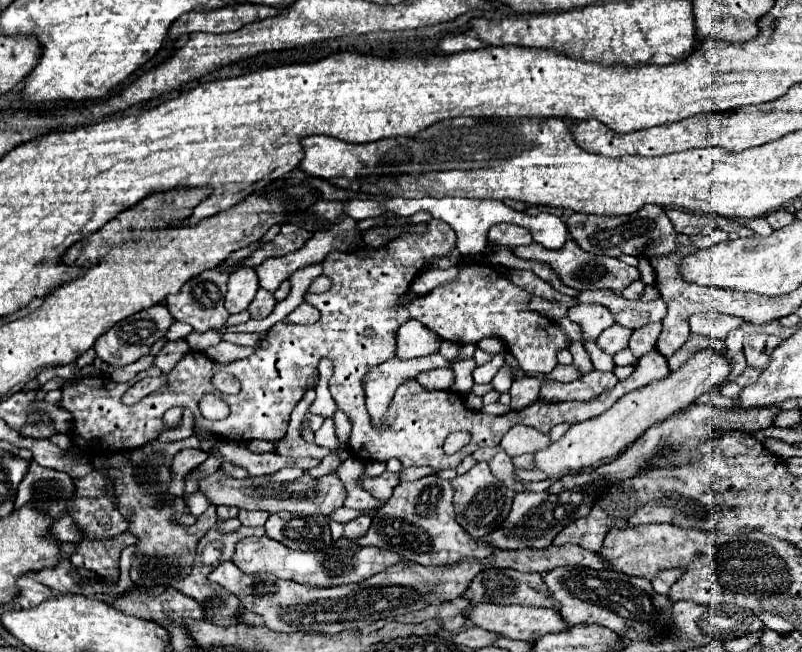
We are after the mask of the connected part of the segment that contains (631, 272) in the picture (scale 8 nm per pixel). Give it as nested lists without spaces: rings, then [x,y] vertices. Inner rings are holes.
[[[568,239],[568,245],[564,245],[564,249],[560,249],[560,251],[550,251],[550,249],[544,249],[540,243],[532,243],[532,245],[524,245],[524,247],[514,247],[512,253],[516,257],[522,257],[522,259],[534,259],[534,261],[548,263],[558,273],[558,277],[564,285],[574,287],[578,291],[582,291],[582,289],[600,289],[600,287],[610,289],[610,291],[622,291],[632,281],[640,279],[640,273],[638,273],[636,267],[630,267],[630,265],[622,263],[620,259],[586,253],[572,239]]]

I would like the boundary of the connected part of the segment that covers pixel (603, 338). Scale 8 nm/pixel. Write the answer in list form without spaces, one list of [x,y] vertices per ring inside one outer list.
[[[614,324],[598,337],[598,345],[600,345],[600,349],[604,349],[606,353],[616,355],[620,349],[626,349],[626,347],[628,347],[628,341],[630,341],[630,335],[632,335],[632,333],[632,330]]]

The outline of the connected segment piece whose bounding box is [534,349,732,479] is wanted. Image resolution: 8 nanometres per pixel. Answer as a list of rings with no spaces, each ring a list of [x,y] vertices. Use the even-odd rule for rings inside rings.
[[[708,349],[690,357],[676,373],[668,373],[666,381],[656,381],[656,385],[646,385],[644,389],[636,389],[626,393],[612,409],[604,411],[602,417],[594,417],[594,421],[582,421],[572,425],[562,439],[550,443],[550,447],[540,449],[534,453],[534,471],[542,471],[548,479],[562,477],[568,471],[580,471],[592,467],[602,459],[616,457],[624,449],[628,449],[634,441],[638,441],[652,425],[670,419],[672,415],[680,413],[682,409],[696,403],[704,393],[712,387],[726,381],[730,375],[732,363],[726,357],[720,357]]]

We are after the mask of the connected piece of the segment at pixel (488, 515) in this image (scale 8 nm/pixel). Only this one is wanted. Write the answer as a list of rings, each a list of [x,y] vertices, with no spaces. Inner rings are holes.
[[[476,463],[468,473],[452,479],[452,487],[454,487],[456,521],[462,525],[462,529],[468,535],[472,535],[476,539],[480,539],[480,537],[488,535],[492,529],[500,527],[500,523],[508,515],[512,499],[514,499],[514,491],[508,489],[502,481],[498,481],[490,473],[488,463]]]

